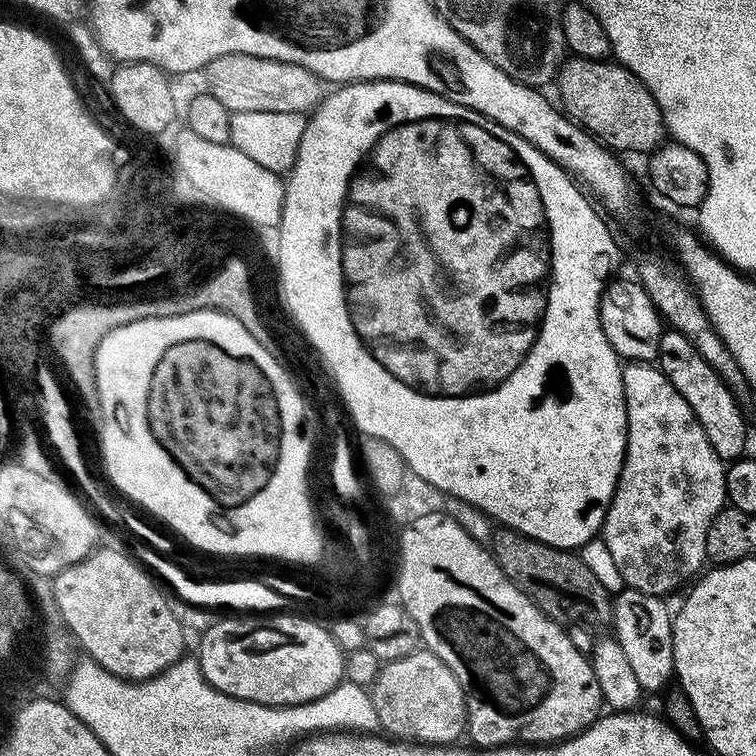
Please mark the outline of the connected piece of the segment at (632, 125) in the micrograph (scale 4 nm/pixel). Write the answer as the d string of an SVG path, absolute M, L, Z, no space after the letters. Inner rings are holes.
M569 55L561 64L554 84L560 87L559 103L568 119L575 120L613 152L651 154L665 143L666 129L662 110L658 102L654 102L654 94L650 94L648 87L619 62L608 58L587 60L582 56Z

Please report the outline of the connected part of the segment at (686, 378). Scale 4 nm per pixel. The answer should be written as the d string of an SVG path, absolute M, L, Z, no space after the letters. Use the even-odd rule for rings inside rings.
M664 330L660 334L658 367L666 374L666 378L670 378L674 390L678 390L678 394L690 402L690 410L694 410L702 430L706 430L706 442L710 442L714 454L718 454L725 462L738 459L748 444L748 424L740 413L743 412L741 405L736 403L730 390L726 390L722 378L710 370L710 362L706 362L706 358L694 350L694 346L681 332Z

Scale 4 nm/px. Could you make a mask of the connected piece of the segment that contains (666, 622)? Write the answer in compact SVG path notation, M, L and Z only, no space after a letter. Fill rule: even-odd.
M625 587L624 591L615 597L612 605L611 627L616 627L614 637L622 646L626 659L630 662L630 667L634 670L634 675L638 678L638 686L644 694L650 692L663 693L674 680L674 650L672 649L672 617L673 613L668 612L664 605L665 601L659 596L651 596L645 592L639 592L630 587Z

